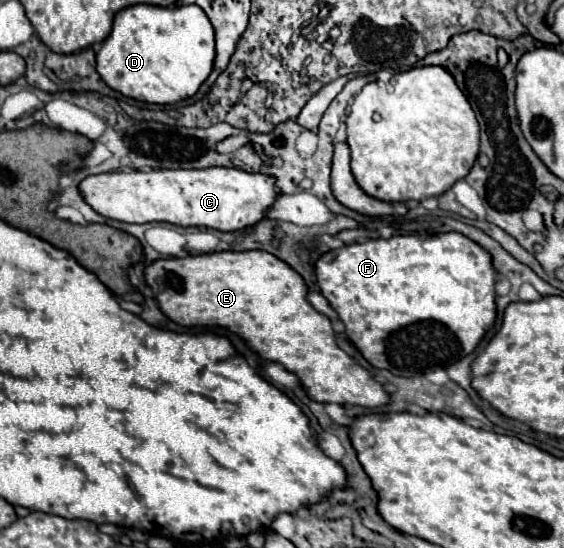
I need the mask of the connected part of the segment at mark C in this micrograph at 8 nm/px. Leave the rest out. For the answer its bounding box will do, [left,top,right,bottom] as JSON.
[79,168,279,232]

